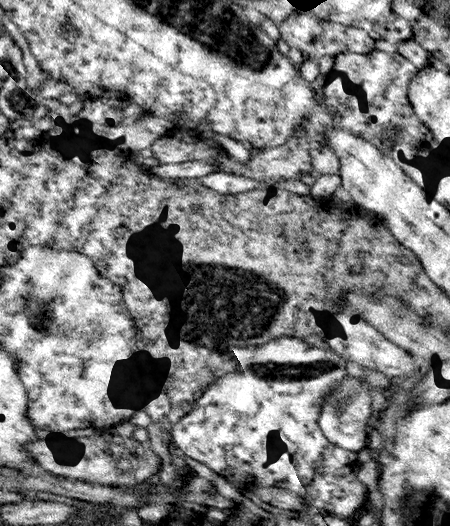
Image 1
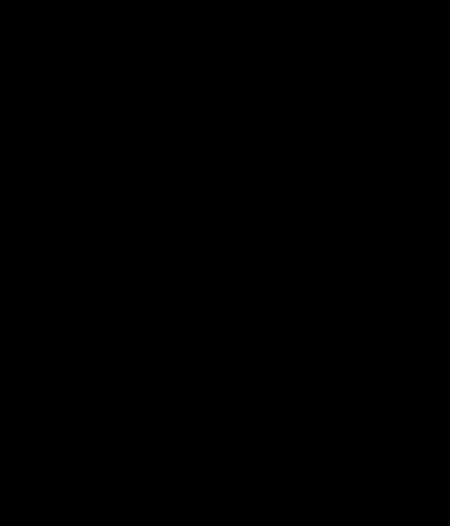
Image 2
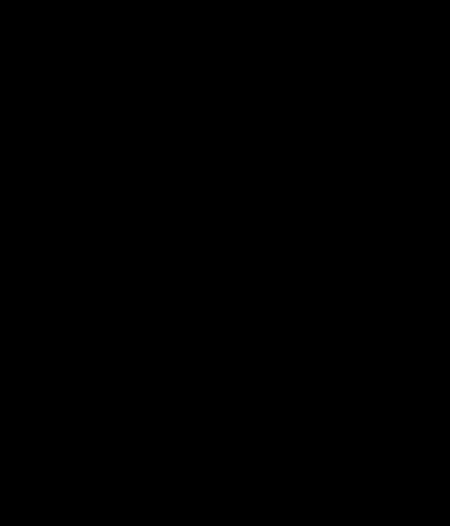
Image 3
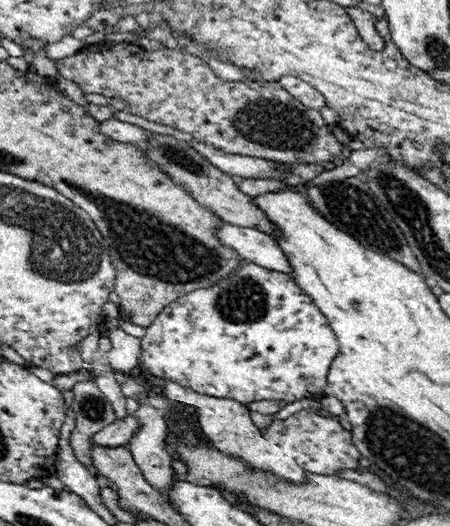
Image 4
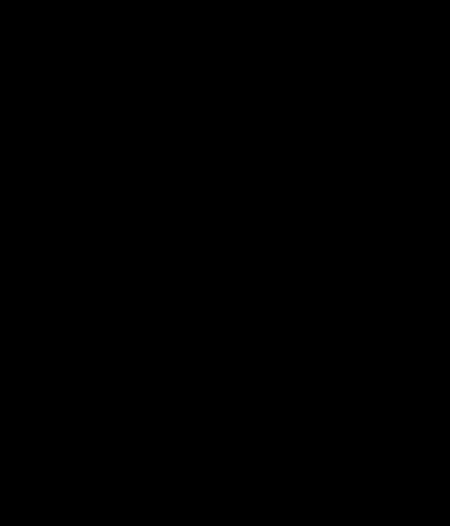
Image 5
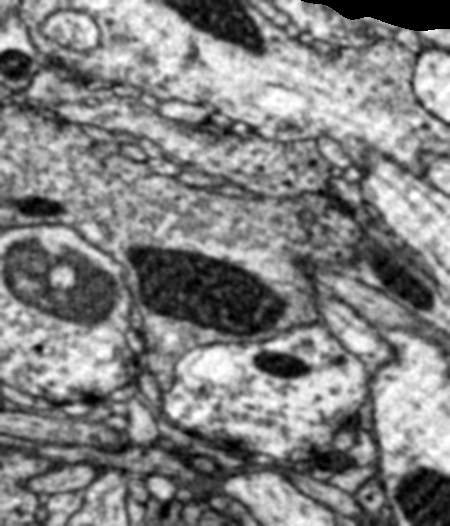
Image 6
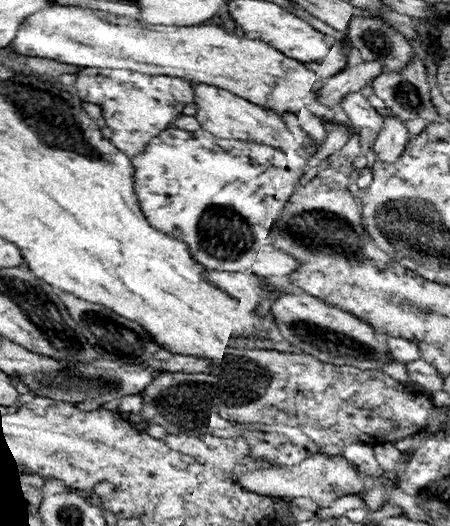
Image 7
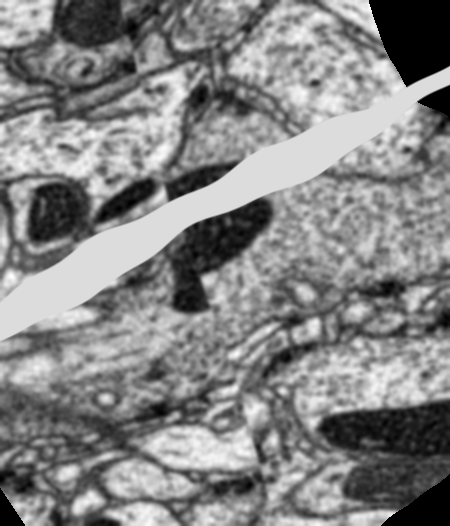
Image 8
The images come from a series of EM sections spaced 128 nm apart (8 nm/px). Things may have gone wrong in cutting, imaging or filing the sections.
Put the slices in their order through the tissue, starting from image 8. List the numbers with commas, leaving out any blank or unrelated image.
8, 1, 6, 4, 7

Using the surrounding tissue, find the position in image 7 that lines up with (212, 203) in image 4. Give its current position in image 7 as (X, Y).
(275, 291)

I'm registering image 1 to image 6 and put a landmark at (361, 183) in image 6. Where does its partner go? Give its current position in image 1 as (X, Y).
(352, 186)

